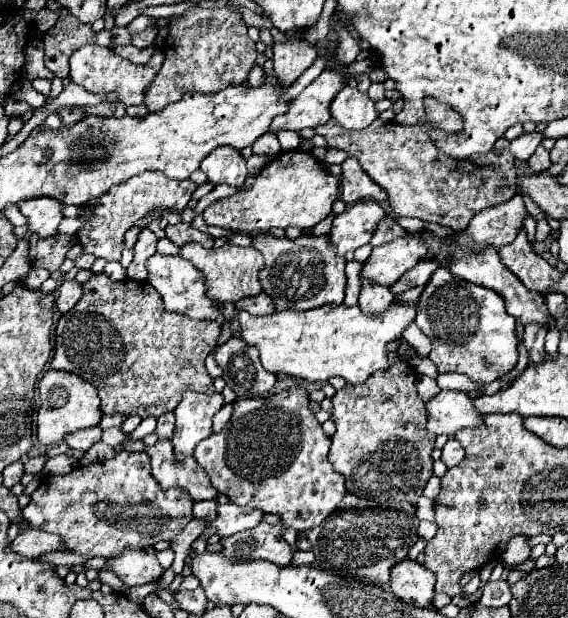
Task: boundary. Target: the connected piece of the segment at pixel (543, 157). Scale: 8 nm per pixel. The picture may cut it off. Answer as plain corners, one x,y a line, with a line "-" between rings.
539,145
537,147
537,151
529,157
529,169
533,171
533,173
539,173
539,171
545,171
545,169
549,169
551,167
551,159
549,159
549,151
543,147
543,145

